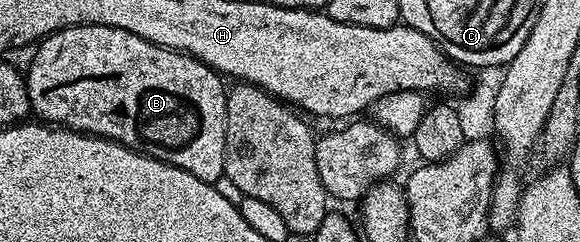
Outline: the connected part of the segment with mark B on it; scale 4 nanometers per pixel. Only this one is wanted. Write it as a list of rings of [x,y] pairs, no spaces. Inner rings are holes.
[[[65,26],[46,35],[36,49],[25,75],[30,109],[41,121],[123,142],[128,148],[192,172],[192,176],[211,184],[224,175],[227,87],[222,86],[217,70],[191,54],[169,50],[111,26]]]

